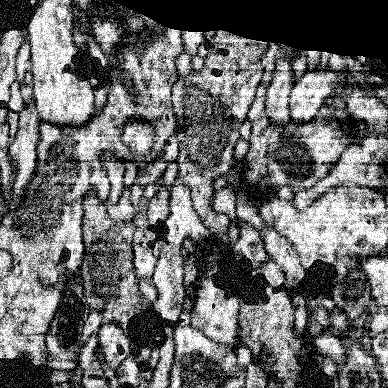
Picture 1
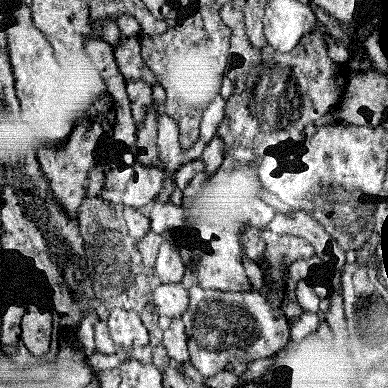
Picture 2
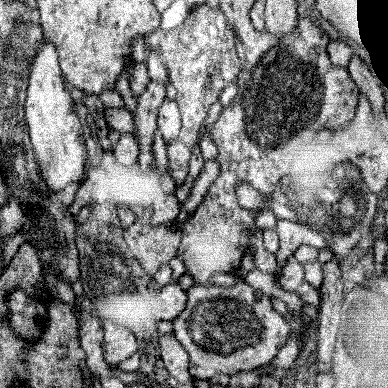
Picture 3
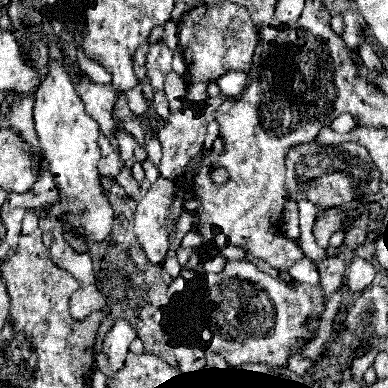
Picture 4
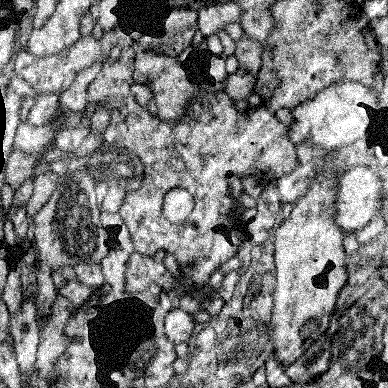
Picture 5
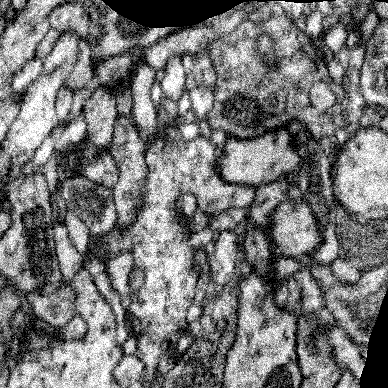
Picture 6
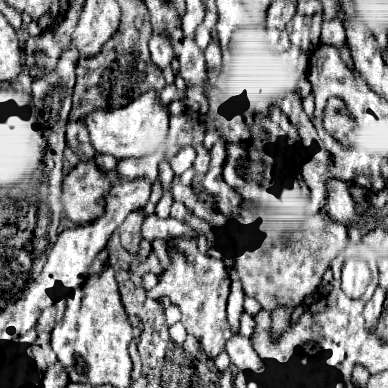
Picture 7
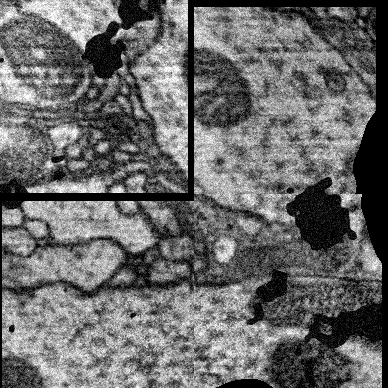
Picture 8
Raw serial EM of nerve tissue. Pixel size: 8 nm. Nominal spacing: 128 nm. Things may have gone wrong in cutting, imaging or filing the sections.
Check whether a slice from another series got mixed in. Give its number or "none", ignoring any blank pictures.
8

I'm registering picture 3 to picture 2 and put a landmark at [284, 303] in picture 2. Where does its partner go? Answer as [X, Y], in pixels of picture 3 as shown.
[279, 307]

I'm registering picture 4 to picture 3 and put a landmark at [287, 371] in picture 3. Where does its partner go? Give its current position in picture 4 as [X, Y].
[295, 354]

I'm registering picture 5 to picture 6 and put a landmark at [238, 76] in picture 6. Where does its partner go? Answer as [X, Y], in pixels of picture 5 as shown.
[285, 45]

